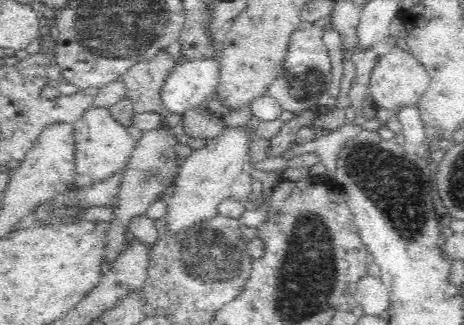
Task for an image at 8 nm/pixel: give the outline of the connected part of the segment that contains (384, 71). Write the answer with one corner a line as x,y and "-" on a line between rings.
392,47
388,54
380,55
377,64
374,65
369,80
369,95
374,99
376,108
382,107
396,112
404,106
417,106
430,84
430,76
426,68
412,53
404,52
402,48

